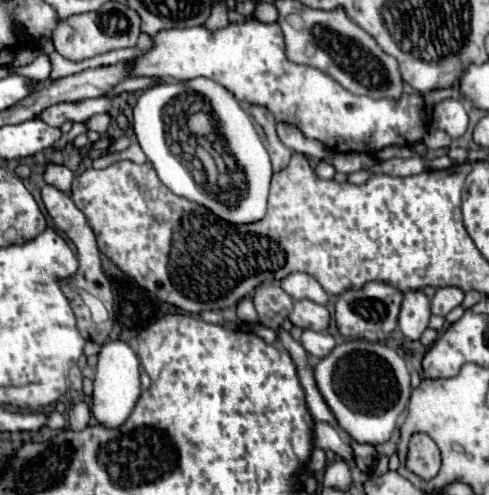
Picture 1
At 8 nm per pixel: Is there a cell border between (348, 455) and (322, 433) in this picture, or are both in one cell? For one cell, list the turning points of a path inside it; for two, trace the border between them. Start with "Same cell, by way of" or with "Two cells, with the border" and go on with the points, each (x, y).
Same cell, by way of (335, 444)

